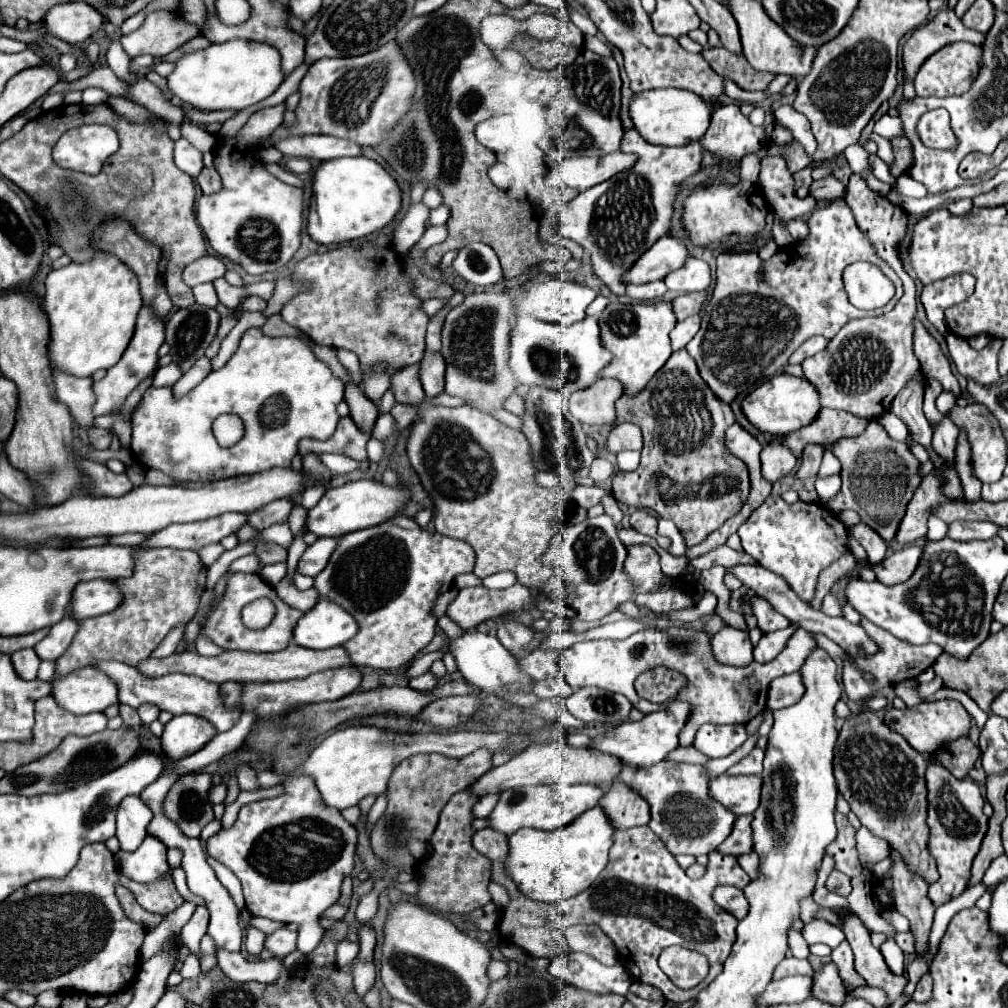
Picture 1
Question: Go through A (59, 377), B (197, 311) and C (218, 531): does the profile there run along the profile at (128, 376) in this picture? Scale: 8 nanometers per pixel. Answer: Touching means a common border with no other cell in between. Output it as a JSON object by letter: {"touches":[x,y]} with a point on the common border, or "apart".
{"A":{"touches":[94,399]},"B":{"touches":[164,332]},"C":"apart"}

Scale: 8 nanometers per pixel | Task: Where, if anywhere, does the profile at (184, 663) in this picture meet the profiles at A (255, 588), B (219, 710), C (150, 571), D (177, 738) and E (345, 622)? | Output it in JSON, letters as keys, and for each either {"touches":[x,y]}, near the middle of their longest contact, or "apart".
{"A":{"touches":[258,652]},"B":{"touches":[174,673]},"C":{"touches":[142,660]},"D":"apart","E":{"touches":[313,648]}}

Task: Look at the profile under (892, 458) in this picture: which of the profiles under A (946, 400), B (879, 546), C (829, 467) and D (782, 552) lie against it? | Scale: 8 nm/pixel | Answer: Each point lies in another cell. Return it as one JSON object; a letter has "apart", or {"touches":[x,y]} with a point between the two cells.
{"A":"apart","B":{"touches":[875,531]},"C":{"touches":[836,458]},"D":{"touches":[830,509]}}

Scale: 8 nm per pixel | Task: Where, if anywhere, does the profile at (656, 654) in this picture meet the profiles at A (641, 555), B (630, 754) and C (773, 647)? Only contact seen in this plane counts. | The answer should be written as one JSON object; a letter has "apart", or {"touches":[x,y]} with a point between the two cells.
{"A":"apart","B":{"touches":[688,716]},"C":{"touches":[778,653]}}

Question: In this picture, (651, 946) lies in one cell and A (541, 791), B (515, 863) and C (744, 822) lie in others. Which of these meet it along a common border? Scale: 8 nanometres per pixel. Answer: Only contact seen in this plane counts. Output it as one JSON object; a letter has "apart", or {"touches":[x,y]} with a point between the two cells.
{"A":{"touches":[497,830]},"B":{"touches":[539,900]},"C":{"touches":[726,853]}}

